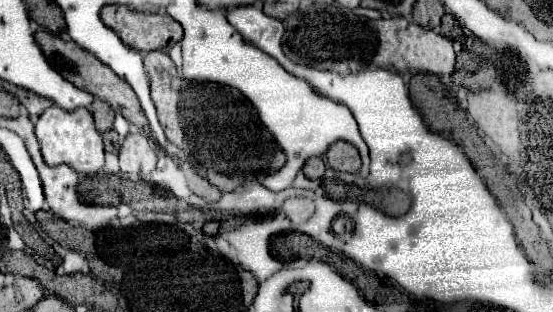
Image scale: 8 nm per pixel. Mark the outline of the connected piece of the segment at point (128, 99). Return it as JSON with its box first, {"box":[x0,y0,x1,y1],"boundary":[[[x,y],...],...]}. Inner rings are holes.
{"box":[34,29,148,131],"boundary":[[[38,29],[34,35],[36,35],[36,41],[38,41],[38,45],[42,47],[42,51],[44,51],[48,63],[50,63],[62,77],[66,77],[66,79],[68,79],[70,83],[74,83],[76,87],[80,87],[80,89],[84,89],[84,91],[88,91],[88,93],[92,93],[94,97],[104,99],[106,103],[110,103],[110,107],[112,107],[114,111],[120,111],[120,113],[126,117],[126,121],[130,121],[132,125],[136,125],[136,127],[148,131],[148,123],[146,123],[146,117],[142,115],[142,107],[140,107],[140,103],[138,103],[138,97],[134,95],[134,91],[130,91],[130,87],[126,85],[126,81],[122,81],[118,75],[114,75],[114,71],[110,71],[110,67],[106,67],[102,61],[98,61],[92,53],[84,51],[82,47],[78,47],[74,41],[64,41],[64,39],[60,39],[60,37],[52,35],[50,31],[42,31],[42,29]]]}

